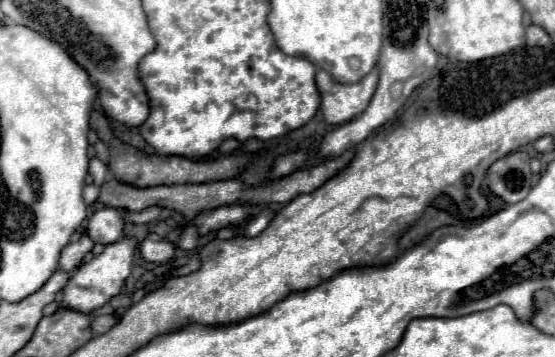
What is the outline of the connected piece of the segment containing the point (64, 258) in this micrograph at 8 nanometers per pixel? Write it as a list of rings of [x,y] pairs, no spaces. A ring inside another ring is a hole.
[[[83,236],[79,242],[67,244],[67,246],[61,250],[59,266],[57,266],[57,268],[59,268],[61,272],[71,272],[71,270],[75,270],[75,268],[81,264],[83,256],[85,256],[87,252],[91,252],[91,248],[93,248],[93,242],[91,242],[89,236]]]

